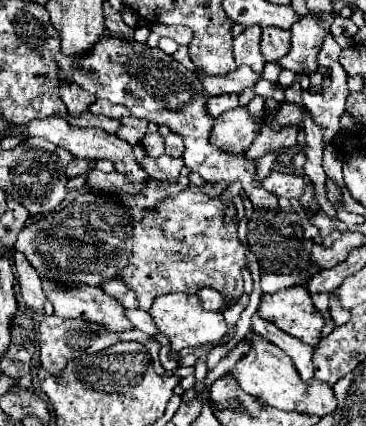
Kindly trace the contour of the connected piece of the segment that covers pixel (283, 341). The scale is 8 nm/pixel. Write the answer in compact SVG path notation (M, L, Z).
M258 312L252 316L252 330L258 336L266 338L270 344L274 344L280 350L284 350L292 358L292 362L294 362L294 366L300 372L300 376L302 376L304 382L310 382L314 378L314 372L312 372L314 370L312 368L314 366L312 364L312 350L314 348L312 346L306 346L304 342L298 342L298 338L288 336L286 332L282 332L280 328L276 328L272 322L262 320Z

